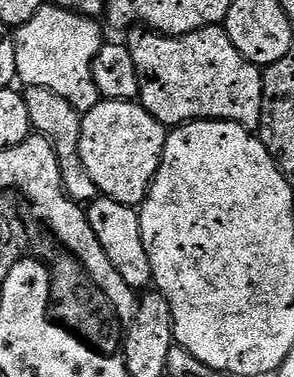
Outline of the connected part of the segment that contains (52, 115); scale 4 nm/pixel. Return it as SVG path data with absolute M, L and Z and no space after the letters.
M31 86L24 90L27 112L31 115L33 133L47 138L53 145L55 159L59 159L59 175L63 179L65 193L78 203L88 203L98 197L95 179L87 175L87 167L83 167L83 155L79 155L79 139L81 138L81 118L83 114L57 95L55 91L45 87Z

